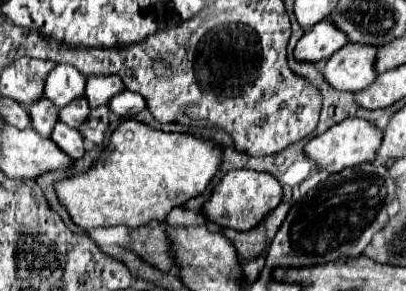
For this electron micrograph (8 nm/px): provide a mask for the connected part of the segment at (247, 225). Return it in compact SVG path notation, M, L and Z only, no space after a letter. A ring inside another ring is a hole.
M231 170L213 190L209 202L205 202L203 214L207 216L207 220L219 226L227 226L235 230L251 230L263 220L265 214L277 208L281 200L283 200L283 188L279 180L273 178L273 174L261 174L253 170Z

